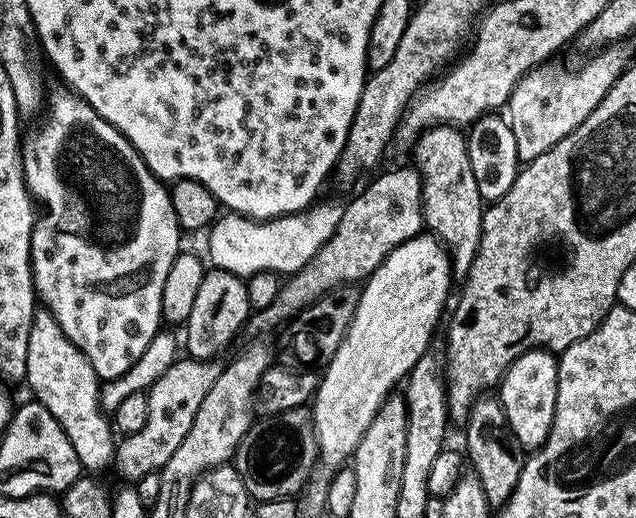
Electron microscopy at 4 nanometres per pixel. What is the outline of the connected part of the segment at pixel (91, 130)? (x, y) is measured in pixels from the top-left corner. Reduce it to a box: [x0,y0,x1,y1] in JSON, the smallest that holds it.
[22,87,182,382]

